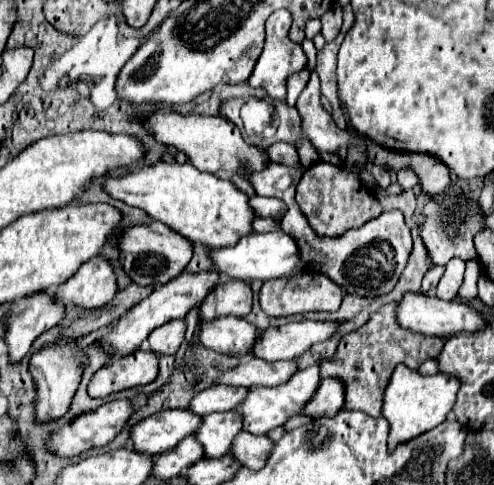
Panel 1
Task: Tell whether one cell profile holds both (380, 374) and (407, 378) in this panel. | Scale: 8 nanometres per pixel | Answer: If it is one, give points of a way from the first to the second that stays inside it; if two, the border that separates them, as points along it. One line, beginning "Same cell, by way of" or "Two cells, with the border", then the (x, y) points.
Two cells, with the border (382, 416), (385, 389), (388, 387), (396, 366), (404, 363), (410, 368), (418, 369)

